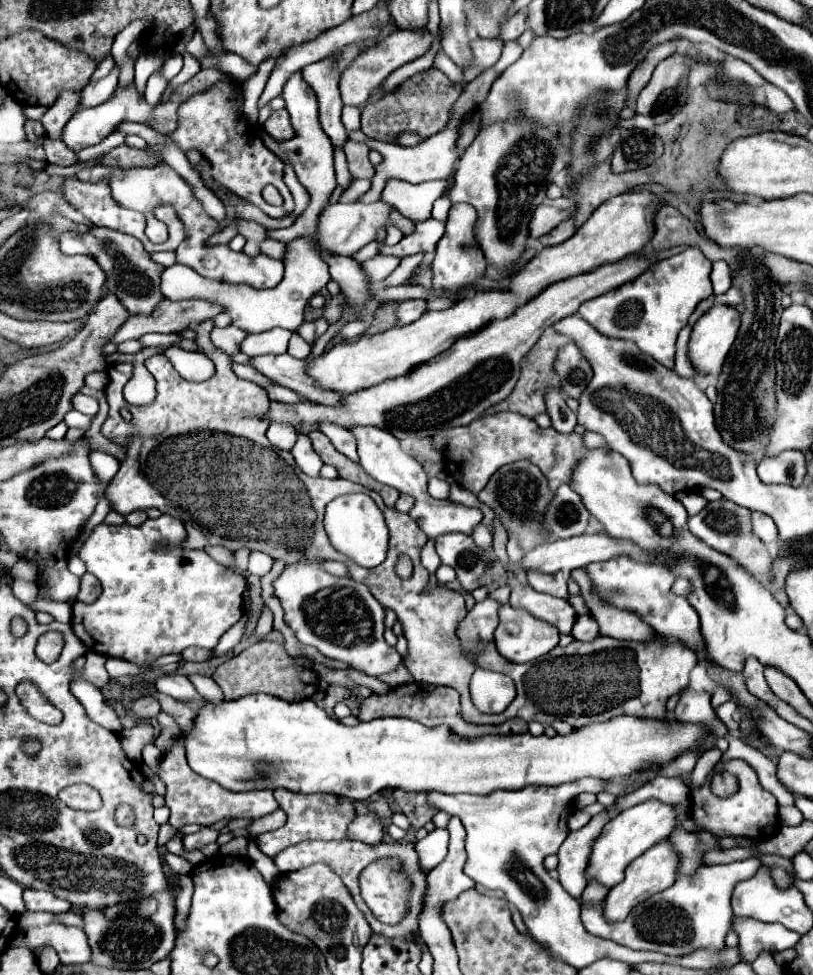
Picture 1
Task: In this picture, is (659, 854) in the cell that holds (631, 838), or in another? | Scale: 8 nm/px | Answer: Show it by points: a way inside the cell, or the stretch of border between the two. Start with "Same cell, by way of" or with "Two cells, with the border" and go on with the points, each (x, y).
Two cells, with the border (609, 890), (624, 880), (627, 868), (642, 853), (668, 838)

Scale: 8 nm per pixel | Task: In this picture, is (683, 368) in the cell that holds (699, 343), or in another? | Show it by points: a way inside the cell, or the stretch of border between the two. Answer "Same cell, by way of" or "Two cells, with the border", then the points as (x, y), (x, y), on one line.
Two cells, with the border (693, 327), (689, 342), (689, 358), (692, 360), (692, 363), (695, 365), (695, 368), (699, 370), (702, 376)

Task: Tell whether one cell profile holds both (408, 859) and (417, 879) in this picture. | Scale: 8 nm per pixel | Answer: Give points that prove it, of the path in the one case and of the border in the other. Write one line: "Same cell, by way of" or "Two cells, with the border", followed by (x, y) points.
Same cell, by way of (410, 870)

